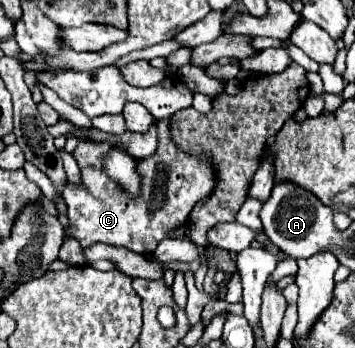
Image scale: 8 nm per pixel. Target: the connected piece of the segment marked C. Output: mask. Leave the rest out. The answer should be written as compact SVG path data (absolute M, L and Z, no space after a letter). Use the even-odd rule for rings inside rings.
M169 118L159 122L159 146L155 150L155 154L151 154L149 158L143 158L139 164L139 170L143 174L143 188L141 188L141 196L137 200L127 198L117 184L113 184L107 173L103 170L103 154L101 148L109 148L111 142L83 142L75 148L73 156L81 168L81 182L77 184L68 183L63 190L65 202L67 202L67 218L69 218L69 230L67 236L73 236L81 242L83 248L95 244L95 242L105 242L105 244L113 244L113 246L123 246L129 248L137 254L153 254L157 244L167 238L167 232L171 228L177 228L179 224L187 222L187 216L193 208L193 204L197 202L197 198L201 200L203 196L207 196L207 192L211 192L211 188L215 186L215 178L211 178L211 168L205 160L205 156L197 158L197 156L189 156L183 150L179 150L171 138L169 138Z

